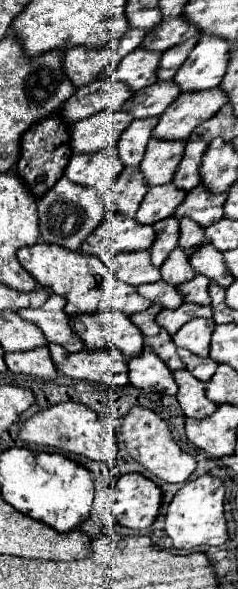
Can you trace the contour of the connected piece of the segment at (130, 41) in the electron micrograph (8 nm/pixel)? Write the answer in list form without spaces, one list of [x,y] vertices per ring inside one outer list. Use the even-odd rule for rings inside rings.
[[[129,30],[119,44],[121,44],[121,46],[127,46],[127,50],[135,50],[135,48],[141,44],[143,34],[145,34],[145,30]]]

